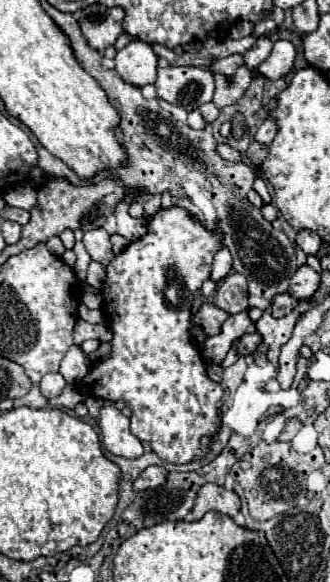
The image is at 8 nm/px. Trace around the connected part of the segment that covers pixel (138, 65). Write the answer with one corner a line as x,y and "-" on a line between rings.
132,39
116,53
116,73
136,87
156,81
158,57
152,47
140,39

